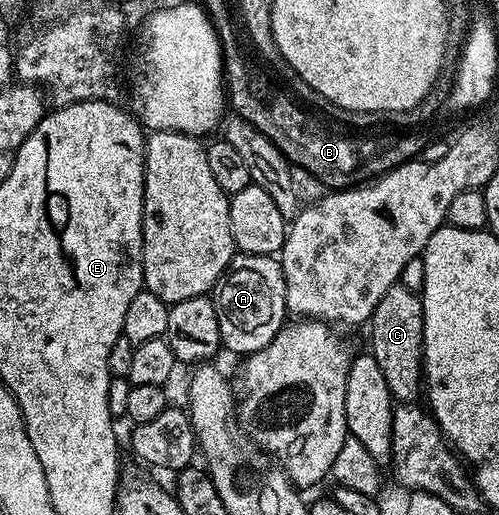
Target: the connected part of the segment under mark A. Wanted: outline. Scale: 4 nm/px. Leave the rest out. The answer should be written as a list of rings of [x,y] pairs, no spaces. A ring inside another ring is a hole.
[[[238,253],[214,284],[212,300],[220,323],[222,344],[228,350],[249,355],[268,347],[275,335],[287,324],[286,280],[277,256]]]

